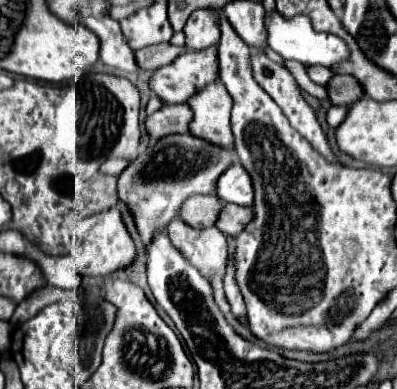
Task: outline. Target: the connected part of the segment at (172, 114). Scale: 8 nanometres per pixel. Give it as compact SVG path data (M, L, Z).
M167 104L167 106L161 106L155 114L147 116L145 128L147 128L149 138L185 134L189 132L191 118L193 118L193 112L189 104Z

